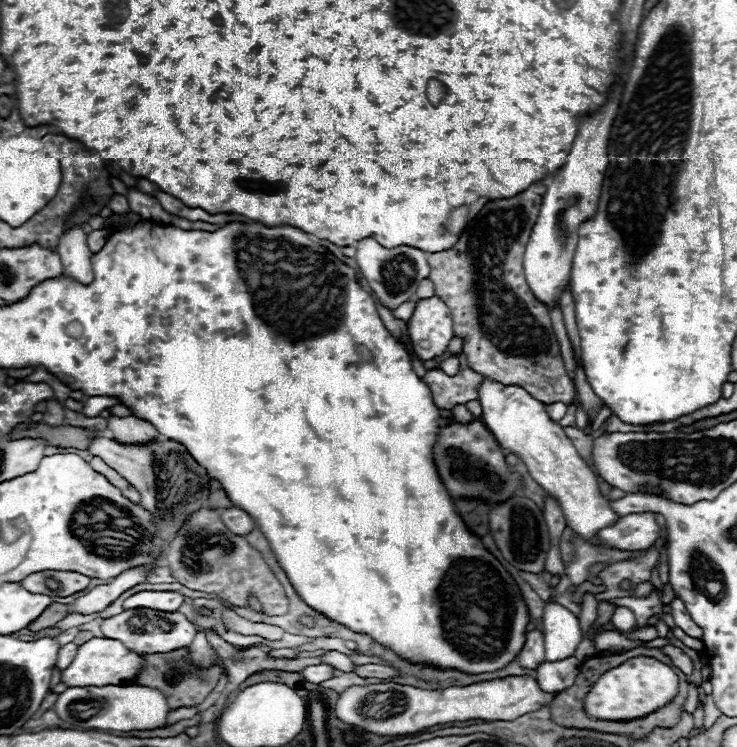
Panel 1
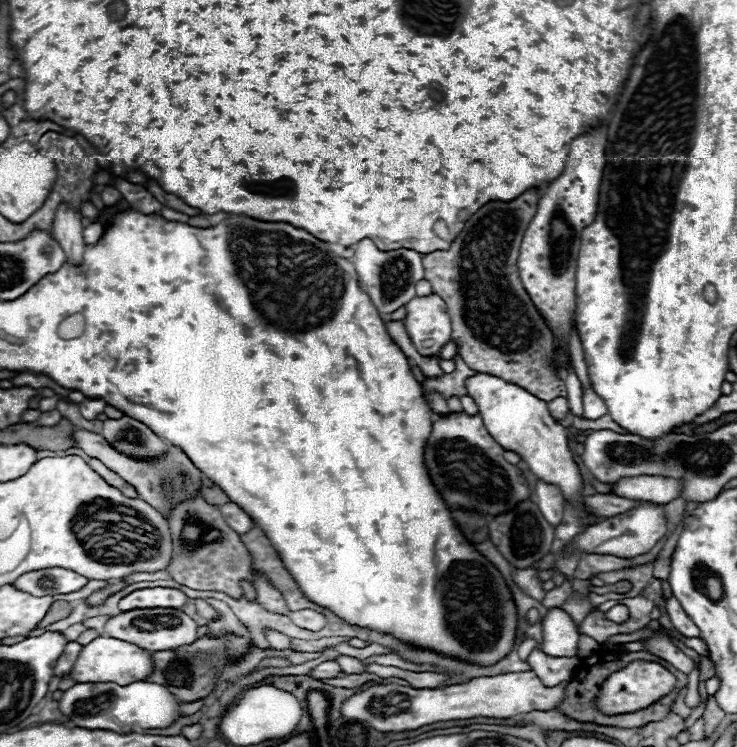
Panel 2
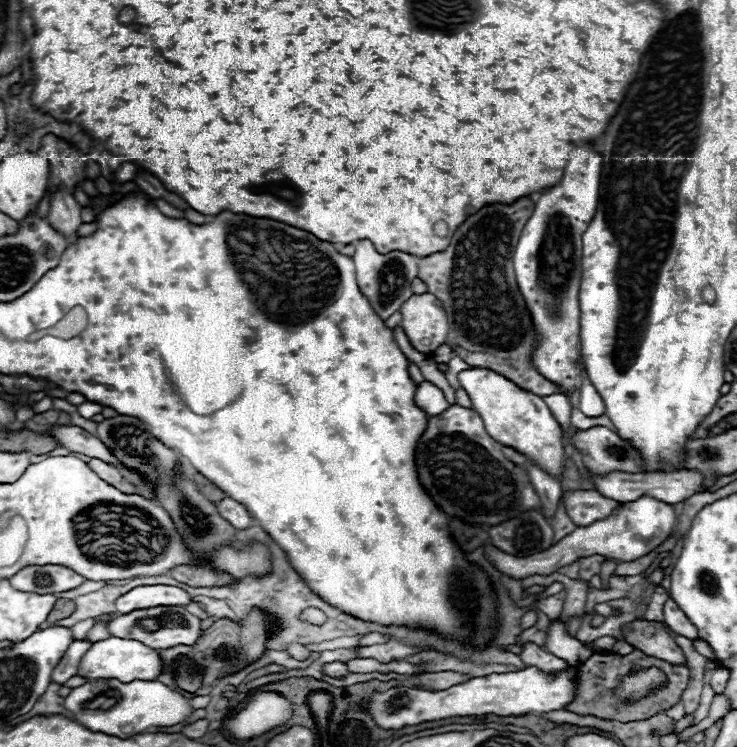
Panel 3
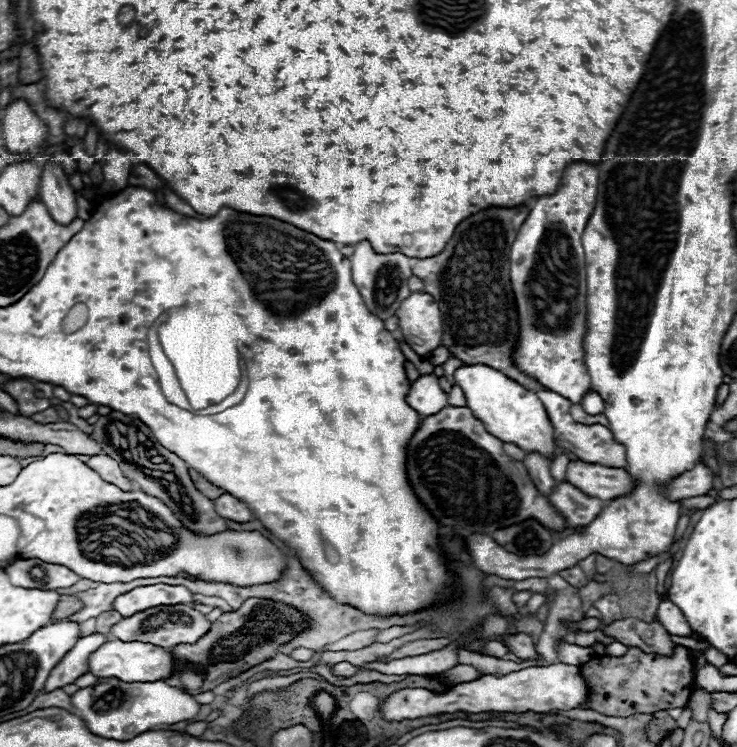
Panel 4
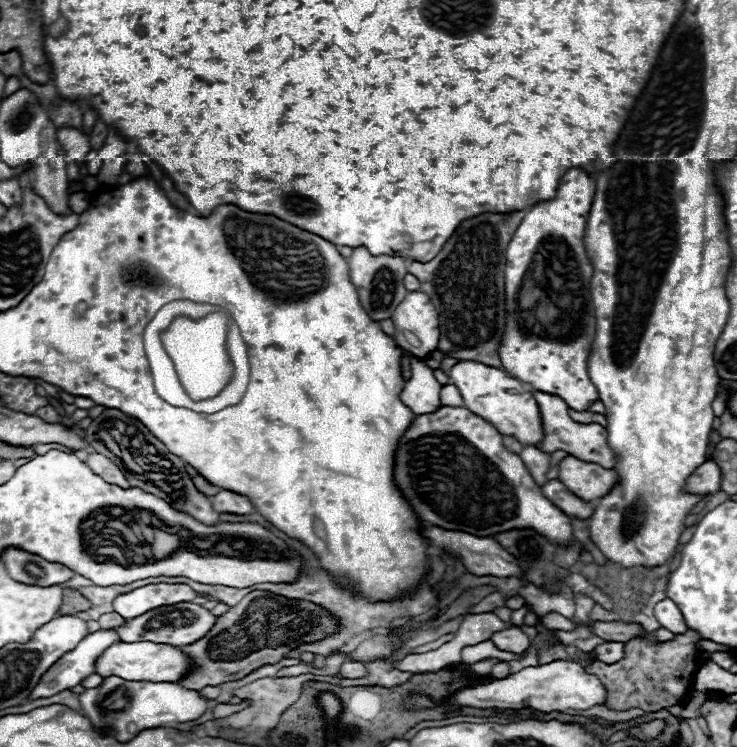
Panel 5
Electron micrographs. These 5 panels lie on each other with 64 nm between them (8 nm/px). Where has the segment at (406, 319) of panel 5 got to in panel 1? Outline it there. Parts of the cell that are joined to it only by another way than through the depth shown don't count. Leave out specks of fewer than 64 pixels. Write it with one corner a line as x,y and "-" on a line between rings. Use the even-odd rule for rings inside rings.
436,296
420,300
414,316
408,322
408,336
414,344
414,352
422,360
434,360
442,356
450,338
454,336
448,306

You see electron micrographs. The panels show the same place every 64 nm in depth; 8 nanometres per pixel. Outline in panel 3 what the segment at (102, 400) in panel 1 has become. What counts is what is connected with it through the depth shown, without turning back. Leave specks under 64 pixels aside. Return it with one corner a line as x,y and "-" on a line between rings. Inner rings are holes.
84,402
84,404
78,406
78,412
80,412
80,416
84,416
84,418
92,418
94,414
100,414
102,408
104,408
104,406
98,404
98,402

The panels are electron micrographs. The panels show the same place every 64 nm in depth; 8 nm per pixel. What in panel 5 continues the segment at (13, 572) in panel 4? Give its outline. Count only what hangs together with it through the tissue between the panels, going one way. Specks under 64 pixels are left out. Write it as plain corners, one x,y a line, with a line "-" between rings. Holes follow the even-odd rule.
14,546
2,552
2,562
12,580
30,584
30,586
66,584
74,576
74,572
68,570
66,566
44,562
44,558
36,554
24,554
22,550
16,550

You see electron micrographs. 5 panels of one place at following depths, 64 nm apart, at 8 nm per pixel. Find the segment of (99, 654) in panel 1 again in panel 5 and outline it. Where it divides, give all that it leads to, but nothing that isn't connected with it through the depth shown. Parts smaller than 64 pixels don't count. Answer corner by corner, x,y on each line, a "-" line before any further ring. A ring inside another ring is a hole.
114,642
108,646
96,660
96,674
102,678
108,676
120,676
124,680
150,680
150,682
176,682
184,678
188,672
188,658
180,654
176,646
164,646
154,642

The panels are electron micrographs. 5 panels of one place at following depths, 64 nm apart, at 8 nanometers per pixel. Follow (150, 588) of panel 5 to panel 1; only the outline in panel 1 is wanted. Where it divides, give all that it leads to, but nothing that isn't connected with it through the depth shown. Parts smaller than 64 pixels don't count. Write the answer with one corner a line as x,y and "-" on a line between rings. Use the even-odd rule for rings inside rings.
138,592
124,600
124,608
130,610
132,606
152,608
162,612
176,612
184,602
184,596
178,592

